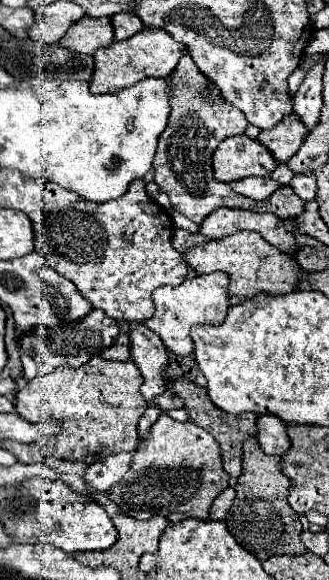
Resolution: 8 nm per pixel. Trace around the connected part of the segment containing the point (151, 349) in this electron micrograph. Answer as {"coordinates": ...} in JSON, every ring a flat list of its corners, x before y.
{"coordinates":[[128,323,126,331,130,335,132,361,138,365,144,377,140,393,148,403,152,403,156,395,166,391,164,371,168,365,168,351,164,343,160,343,158,335,144,323]]}

